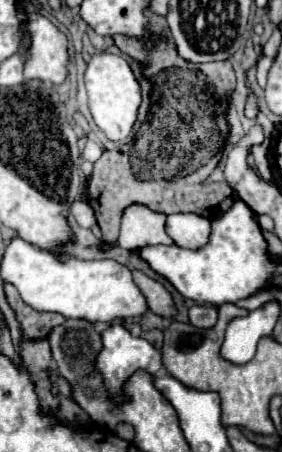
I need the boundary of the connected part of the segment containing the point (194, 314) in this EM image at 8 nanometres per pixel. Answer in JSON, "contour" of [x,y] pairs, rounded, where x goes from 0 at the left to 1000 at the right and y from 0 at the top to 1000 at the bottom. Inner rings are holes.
{"contour":[[[684,675],[667,690],[670,712],[709,728],[745,728],[766,719],[773,686],[755,677]]]}

